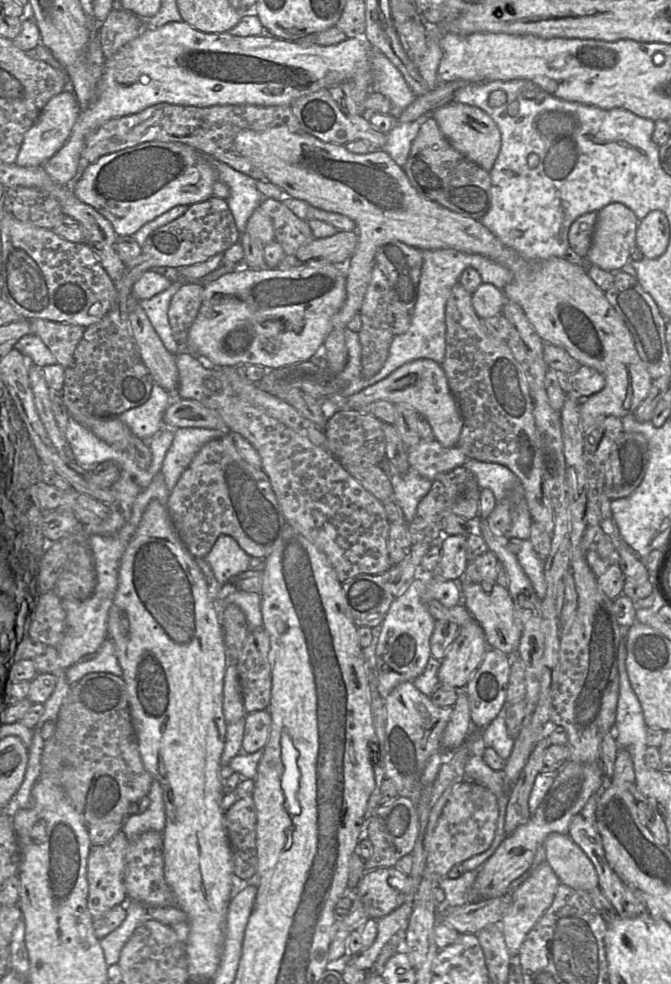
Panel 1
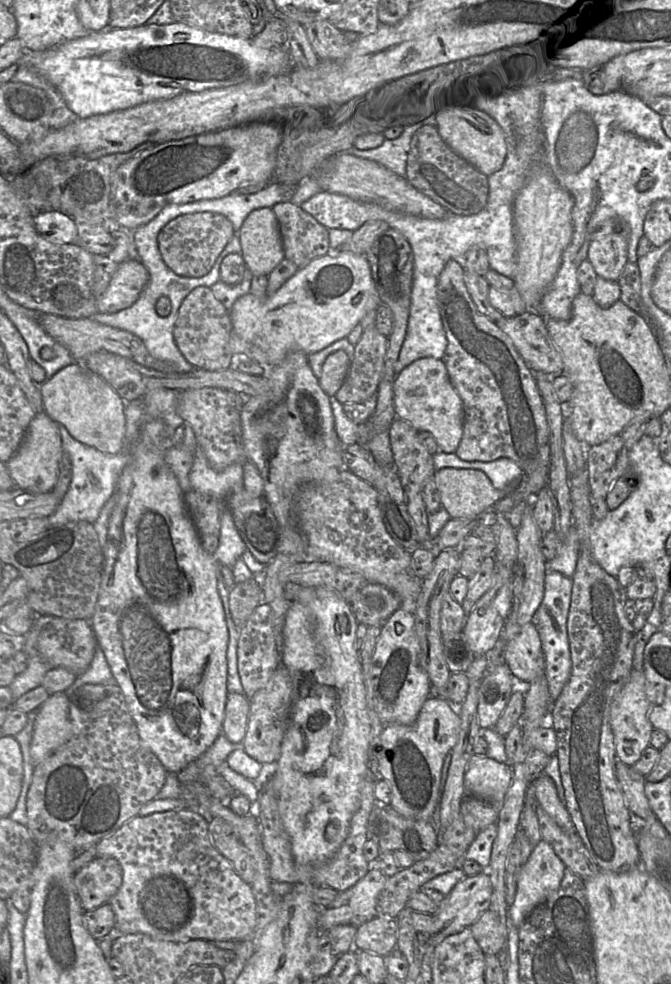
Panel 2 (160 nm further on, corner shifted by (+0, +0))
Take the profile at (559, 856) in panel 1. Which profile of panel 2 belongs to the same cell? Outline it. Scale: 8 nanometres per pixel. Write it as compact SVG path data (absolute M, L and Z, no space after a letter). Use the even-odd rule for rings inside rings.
M542 773L534 780L532 785L533 795L535 795L537 803L562 829L568 832L574 832L575 828L570 815L566 806L558 797L552 778Z

